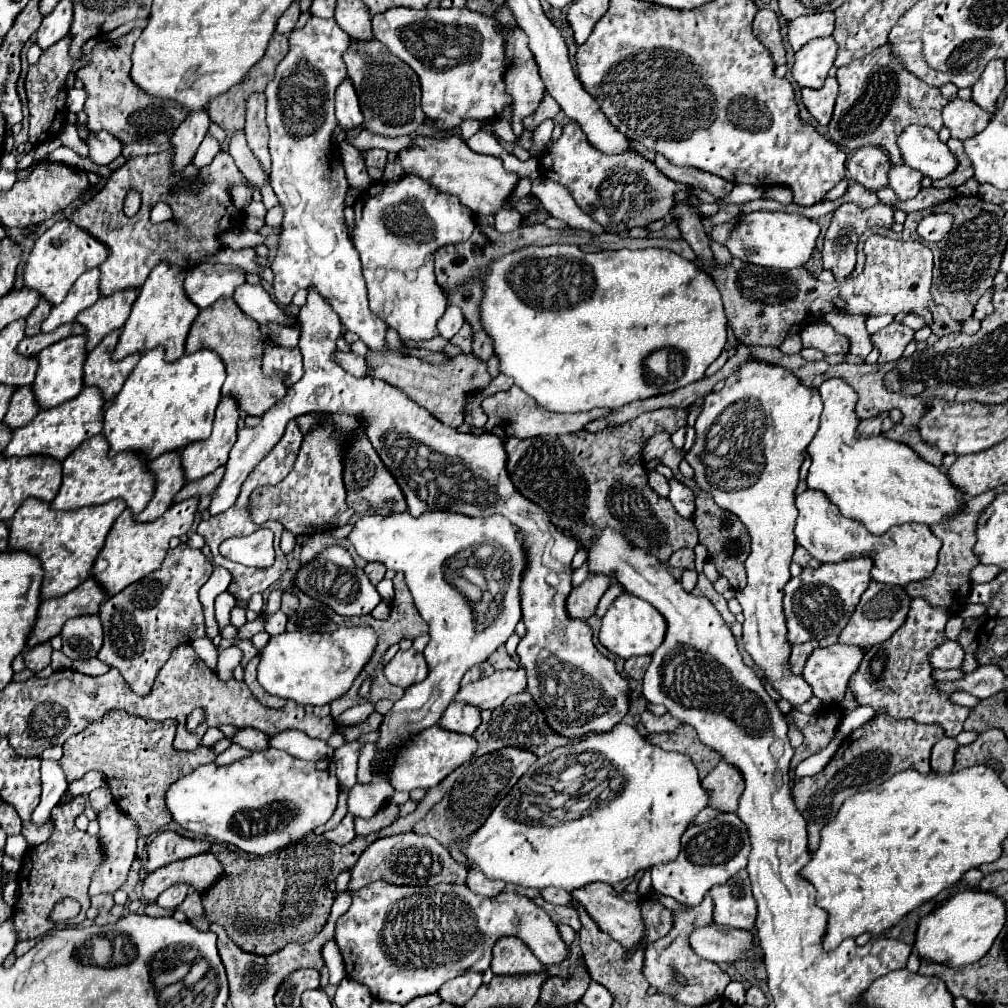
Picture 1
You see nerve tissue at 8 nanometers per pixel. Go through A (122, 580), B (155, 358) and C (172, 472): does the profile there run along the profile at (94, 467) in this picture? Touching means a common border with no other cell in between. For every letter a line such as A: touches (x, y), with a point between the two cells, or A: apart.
A: touches (130, 511)
B: touches (121, 452)
C: touches (153, 489)

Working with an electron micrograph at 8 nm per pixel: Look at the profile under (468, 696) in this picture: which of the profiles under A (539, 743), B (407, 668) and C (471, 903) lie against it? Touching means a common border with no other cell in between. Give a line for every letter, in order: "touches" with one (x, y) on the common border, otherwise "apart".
A: touches (507, 698)
B: apart
C: apart

